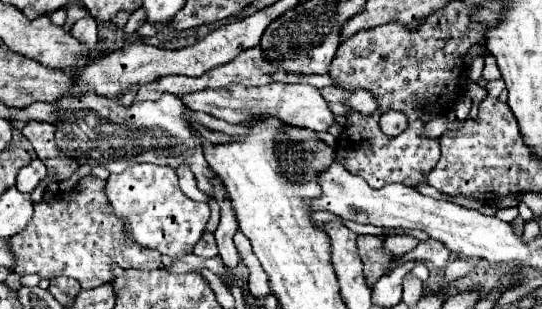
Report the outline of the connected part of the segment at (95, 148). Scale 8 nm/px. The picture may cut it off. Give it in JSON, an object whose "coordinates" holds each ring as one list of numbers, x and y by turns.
{"coordinates":[[90,89,82,95,66,93,66,97,60,97,56,101,56,105,58,105,58,123,54,123,56,125,56,135,54,135,56,145,58,145,58,149,62,149,62,153,66,153,74,161,78,161,78,165,104,167,110,173,122,173,136,163,156,163,156,165,170,165,170,167,178,167,182,161,188,163,198,181,198,189,216,197,216,201,222,209,220,225,214,235,216,235,218,251,220,251,220,257,222,257,226,269,236,271,236,267,240,263,238,249,232,241,232,237,238,229,236,217,234,217,234,211,230,207,230,201,228,201,218,177,212,173,212,169,208,167,208,163,202,155,202,141,192,135,192,127,198,129,202,133,202,137,208,139,210,143,230,141,228,135,210,131,198,123,184,121,182,113,186,111,186,105,172,93,162,93,162,97,156,101,134,101,132,105,124,107,120,99,102,97,102,95,94,93,94,89]]}

